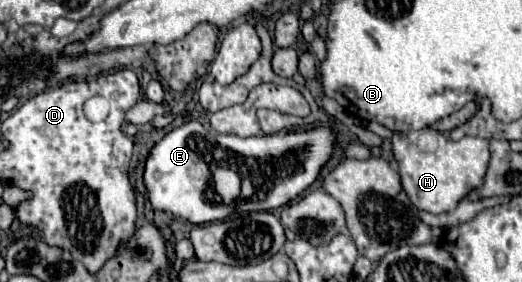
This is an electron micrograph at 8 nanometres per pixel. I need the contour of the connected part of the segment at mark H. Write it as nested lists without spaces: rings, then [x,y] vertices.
[[[438,130],[418,132],[394,132],[392,136],[394,158],[400,166],[402,186],[410,196],[412,204],[430,214],[452,212],[470,190],[484,184],[484,174],[490,162],[488,140],[484,138],[462,138],[458,142],[446,138]]]

